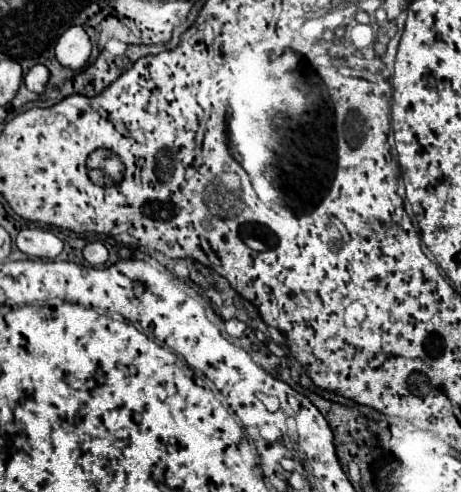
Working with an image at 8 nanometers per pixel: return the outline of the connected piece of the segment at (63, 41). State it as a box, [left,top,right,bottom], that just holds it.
[55,27,91,69]

